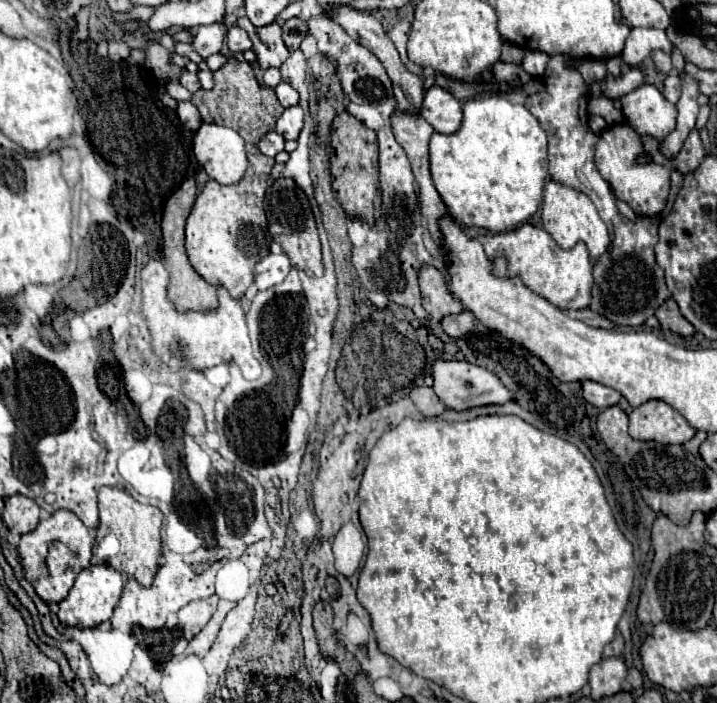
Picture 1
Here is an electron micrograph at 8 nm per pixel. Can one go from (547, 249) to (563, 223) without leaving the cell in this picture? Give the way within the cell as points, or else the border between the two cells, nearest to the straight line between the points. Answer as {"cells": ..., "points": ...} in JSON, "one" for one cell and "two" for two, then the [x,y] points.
{"cells":"two","points":[[539,224],[552,235],[554,241],[562,249],[571,249],[578,241],[582,240],[588,248],[591,260],[593,260]]}

